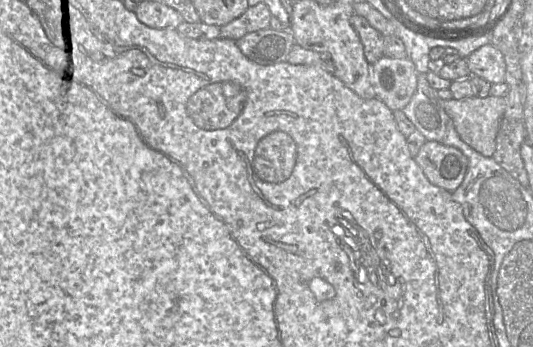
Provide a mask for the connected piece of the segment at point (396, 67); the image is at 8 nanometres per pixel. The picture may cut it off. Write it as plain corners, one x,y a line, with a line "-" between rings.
382,56
371,64
370,82
381,100
391,111
403,110
417,88
418,71
408,58

